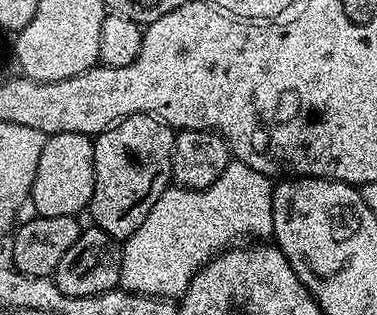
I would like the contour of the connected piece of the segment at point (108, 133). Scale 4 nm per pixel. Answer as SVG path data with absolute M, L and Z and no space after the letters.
M135 114L95 135L94 192L90 203L90 215L95 229L106 232L112 238L123 240L146 220L150 208L158 196L166 192L172 176L172 149L176 134L167 122L150 114Z

